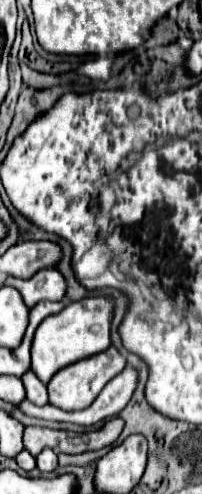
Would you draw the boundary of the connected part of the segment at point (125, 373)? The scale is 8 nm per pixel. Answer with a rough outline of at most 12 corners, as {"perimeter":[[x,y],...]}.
{"perimeter":[[126,365],[82,411],[50,403],[18,407],[30,417],[94,425],[118,415],[138,385],[136,369]]}

